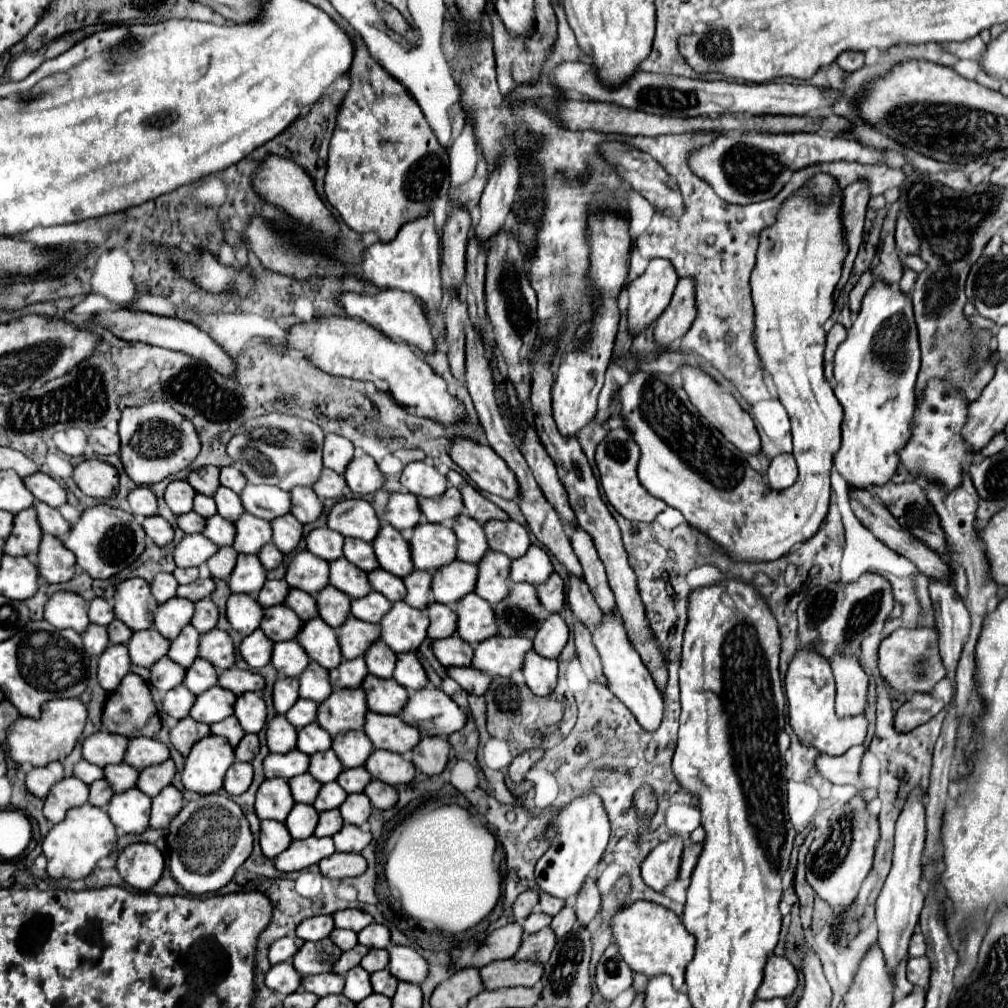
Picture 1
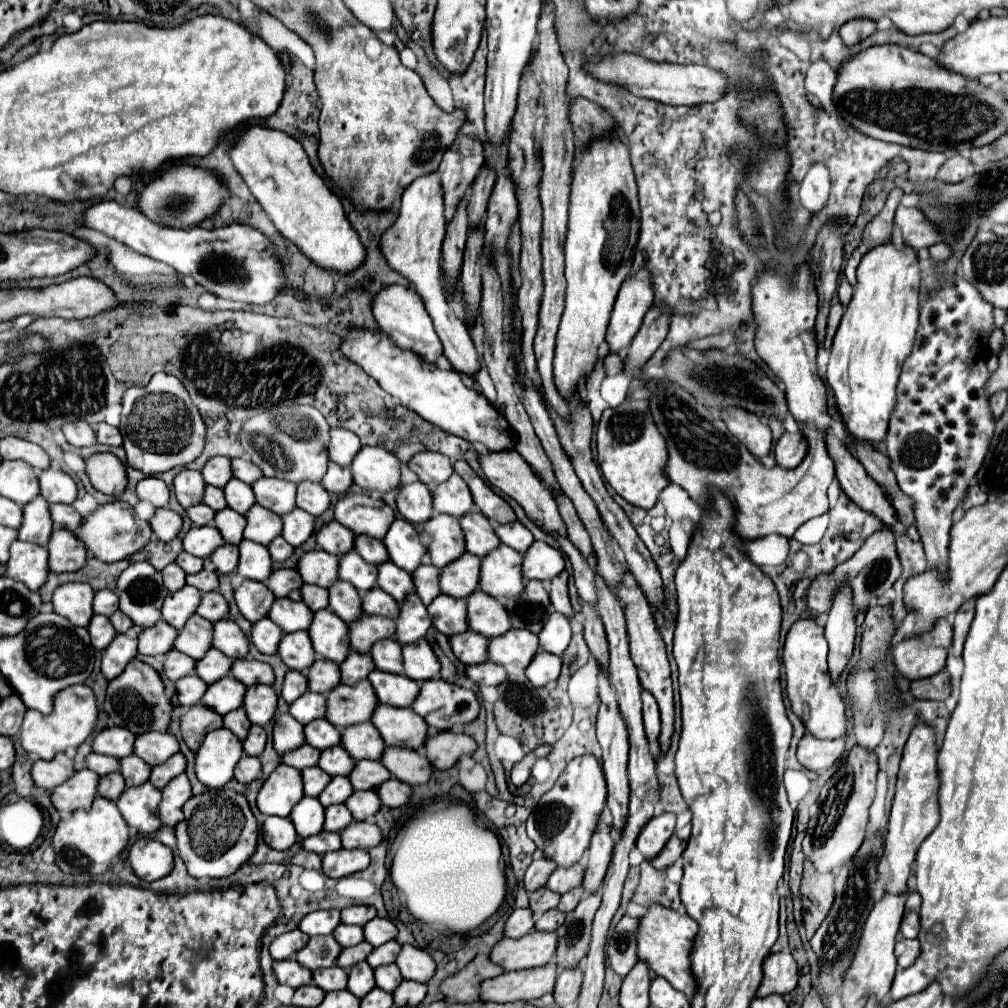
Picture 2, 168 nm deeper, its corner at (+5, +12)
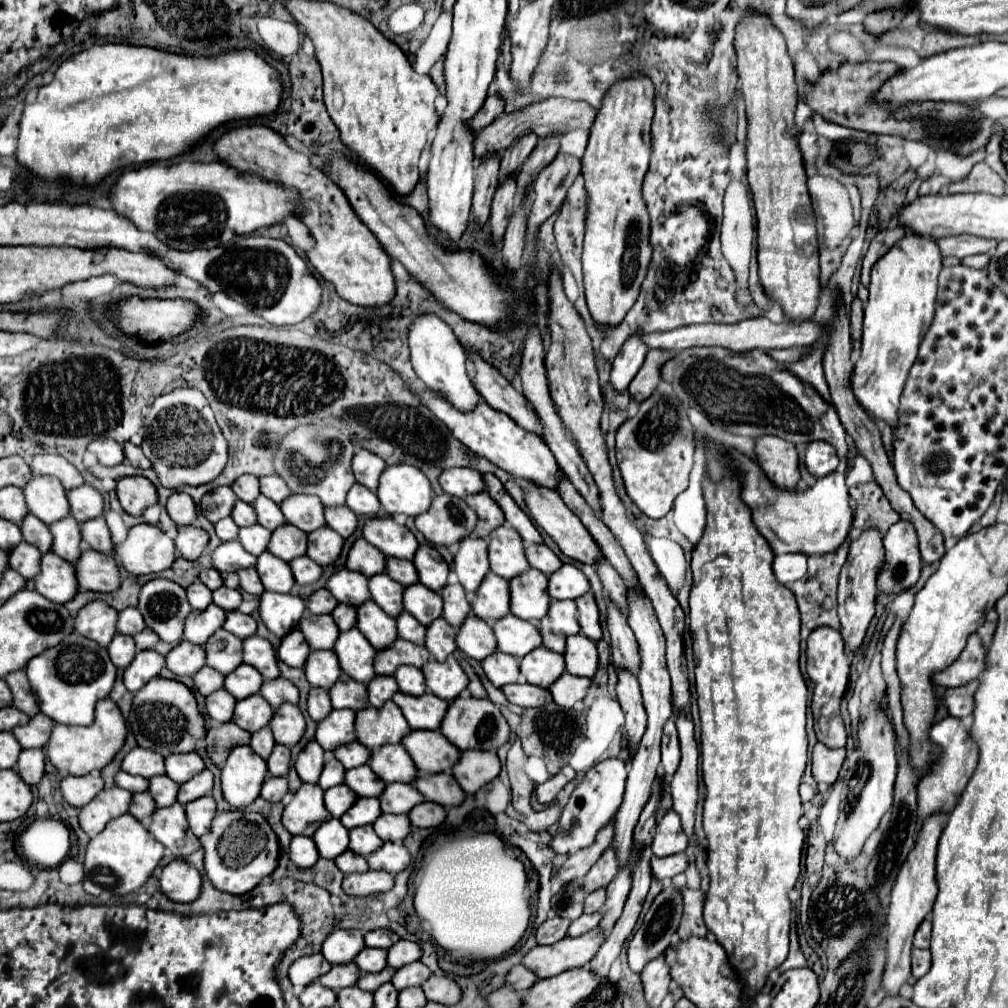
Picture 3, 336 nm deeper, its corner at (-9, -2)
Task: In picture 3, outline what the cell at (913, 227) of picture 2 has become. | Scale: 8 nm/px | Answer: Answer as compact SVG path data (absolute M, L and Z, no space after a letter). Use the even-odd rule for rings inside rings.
M959 234L959 236L947 236L939 238L937 246L943 256L955 256L955 258L965 258L971 254L983 254L995 250L997 242L989 242L985 238L975 238L971 234Z

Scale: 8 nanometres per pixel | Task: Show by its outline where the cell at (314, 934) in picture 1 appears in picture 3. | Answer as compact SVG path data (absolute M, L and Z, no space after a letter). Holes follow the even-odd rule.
M335 930L327 936L323 942L323 956L331 964L343 964L343 962L353 962L355 954L365 948L363 934L361 930Z

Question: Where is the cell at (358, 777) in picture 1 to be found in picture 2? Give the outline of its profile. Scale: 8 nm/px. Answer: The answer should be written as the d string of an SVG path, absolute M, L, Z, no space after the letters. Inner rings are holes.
M357 760L353 772L349 774L349 780L355 790L373 790L389 778L391 778L391 772L379 760L375 760L375 762L373 760Z

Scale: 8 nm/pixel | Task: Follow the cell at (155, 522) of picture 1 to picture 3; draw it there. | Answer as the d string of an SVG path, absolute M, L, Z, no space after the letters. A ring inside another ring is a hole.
M181 526L179 534L175 538L175 548L179 550L179 554L187 560L199 558L203 548L207 546L209 536L203 528L195 528L195 526Z

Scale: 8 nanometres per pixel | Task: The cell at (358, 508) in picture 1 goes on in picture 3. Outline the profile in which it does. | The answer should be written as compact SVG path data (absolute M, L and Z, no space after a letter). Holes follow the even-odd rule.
M369 518L363 526L363 538L379 548L385 556L411 560L419 542L407 526L389 518Z

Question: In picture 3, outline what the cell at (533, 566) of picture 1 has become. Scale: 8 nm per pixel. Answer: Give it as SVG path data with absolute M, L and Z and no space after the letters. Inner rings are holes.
M563 564L559 570L549 574L547 578L549 578L547 592L551 598L557 598L557 600L567 600L567 598L575 600L589 590L589 582L585 574L573 564Z

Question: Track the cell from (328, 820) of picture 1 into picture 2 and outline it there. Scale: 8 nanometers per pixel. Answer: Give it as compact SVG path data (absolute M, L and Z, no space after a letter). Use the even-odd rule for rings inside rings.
M335 804L325 808L325 830L329 832L341 832L353 822L351 812L345 808L345 804Z

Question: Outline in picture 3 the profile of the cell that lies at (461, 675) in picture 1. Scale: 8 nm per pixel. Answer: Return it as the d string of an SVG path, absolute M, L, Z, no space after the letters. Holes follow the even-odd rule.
M515 682L515 684L507 684L501 688L501 692L507 696L507 700L511 704L517 704L517 706L525 706L525 708L531 708L531 706L543 706L545 702L551 700L549 692L547 690L539 690L539 686L531 686L531 684L525 684L525 682Z

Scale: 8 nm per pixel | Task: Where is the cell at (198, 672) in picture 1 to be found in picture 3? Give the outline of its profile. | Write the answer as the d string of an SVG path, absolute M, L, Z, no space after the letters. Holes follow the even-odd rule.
M243 664L225 676L223 688L239 700L239 698L247 698L251 694L257 694L261 684L263 684L263 676L259 676L253 666Z

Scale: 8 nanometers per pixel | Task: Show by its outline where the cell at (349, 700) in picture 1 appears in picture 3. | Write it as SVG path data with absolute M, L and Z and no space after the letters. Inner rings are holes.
M387 700L381 708L367 706L355 716L355 732L357 742L367 746L369 750L379 748L383 744L397 744L403 734L407 734L409 726L403 714L399 714L399 706Z

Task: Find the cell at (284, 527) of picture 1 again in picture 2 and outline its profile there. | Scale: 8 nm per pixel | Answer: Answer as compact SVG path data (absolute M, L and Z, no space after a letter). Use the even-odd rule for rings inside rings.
M295 508L293 512L285 514L283 516L283 538L291 544L291 546L301 546L315 530L315 518L301 510L301 508Z

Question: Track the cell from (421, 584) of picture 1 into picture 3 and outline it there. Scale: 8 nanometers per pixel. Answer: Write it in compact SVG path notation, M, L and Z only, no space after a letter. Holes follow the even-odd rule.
M447 584L441 592L443 598L443 618L451 624L451 626L459 626L459 622L463 622L463 618L471 612L471 606L465 598L465 590L459 584Z

